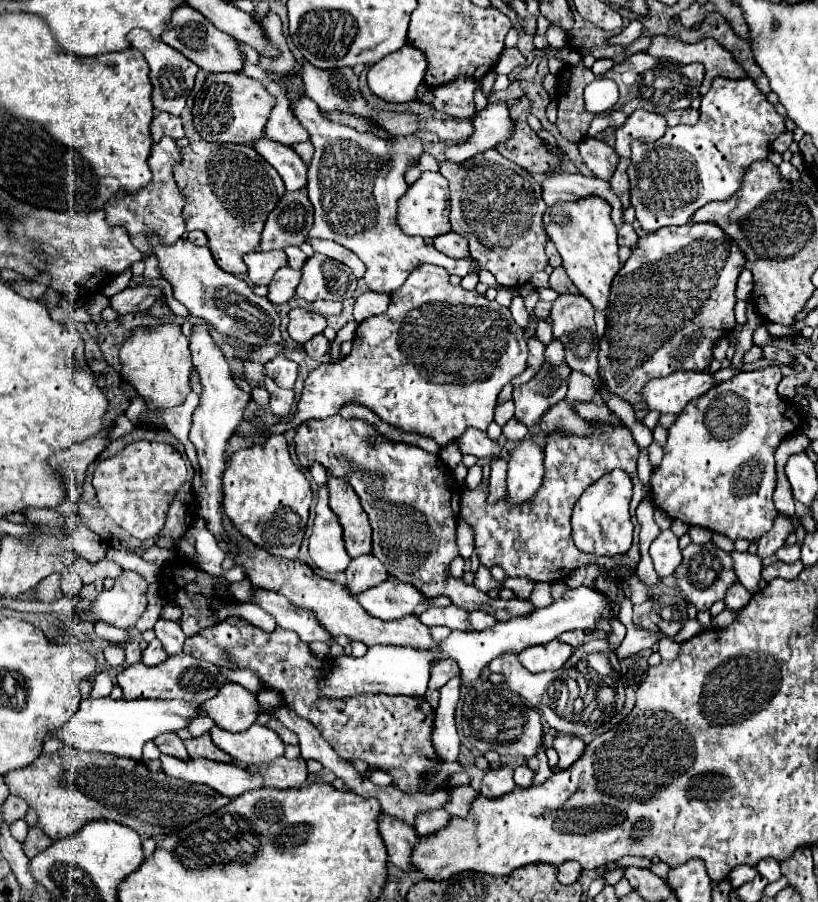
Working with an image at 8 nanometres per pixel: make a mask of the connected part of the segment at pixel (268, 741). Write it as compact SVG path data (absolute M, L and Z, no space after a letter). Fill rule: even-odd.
M258 723L242 733L228 733L220 727L212 727L210 735L222 751L244 765L262 765L284 755L284 743L280 743L278 735Z

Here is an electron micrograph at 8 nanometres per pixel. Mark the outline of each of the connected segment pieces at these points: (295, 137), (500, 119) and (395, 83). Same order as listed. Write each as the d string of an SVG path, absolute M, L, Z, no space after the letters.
M269 81L265 83L266 90L276 97L276 107L273 107L264 135L272 141L278 141L282 145L292 145L292 143L300 143L308 139L308 131L302 127L296 117L292 115L286 97L282 99L284 91L278 83Z
M506 103L486 105L482 111L476 113L472 125L474 125L472 139L446 147L446 153L444 153L446 159L452 159L456 163L466 161L480 151L496 147L502 139L506 141L508 135L514 133L512 121L508 117Z
M404 45L370 67L368 85L388 103L414 101L416 91L424 85L426 67L426 57L416 47Z

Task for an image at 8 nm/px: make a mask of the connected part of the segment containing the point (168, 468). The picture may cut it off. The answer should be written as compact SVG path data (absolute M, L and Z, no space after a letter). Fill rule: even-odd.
M138 441L118 455L100 461L92 485L104 511L130 535L144 541L158 535L164 527L166 509L180 485L186 481L186 471L186 461L176 447L158 441Z

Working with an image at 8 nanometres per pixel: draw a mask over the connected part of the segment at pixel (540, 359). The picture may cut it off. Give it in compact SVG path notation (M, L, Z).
M532 337L532 339L528 339L528 349L530 349L528 367L526 367L526 371L520 377L512 379L512 387L520 387L520 385L528 383L540 371L542 363L544 363L544 349L546 349L544 343L540 343L536 337Z

